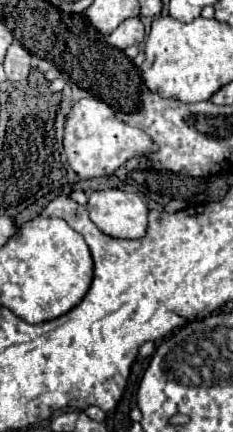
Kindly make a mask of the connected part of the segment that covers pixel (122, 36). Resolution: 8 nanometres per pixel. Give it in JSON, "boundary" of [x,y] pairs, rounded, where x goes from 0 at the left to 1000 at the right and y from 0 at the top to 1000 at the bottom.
{"boundary":[[[549,42],[455,93],[481,106],[532,116],[532,111],[549,111],[567,102],[601,102],[618,93],[618,60],[592,42]]]}

